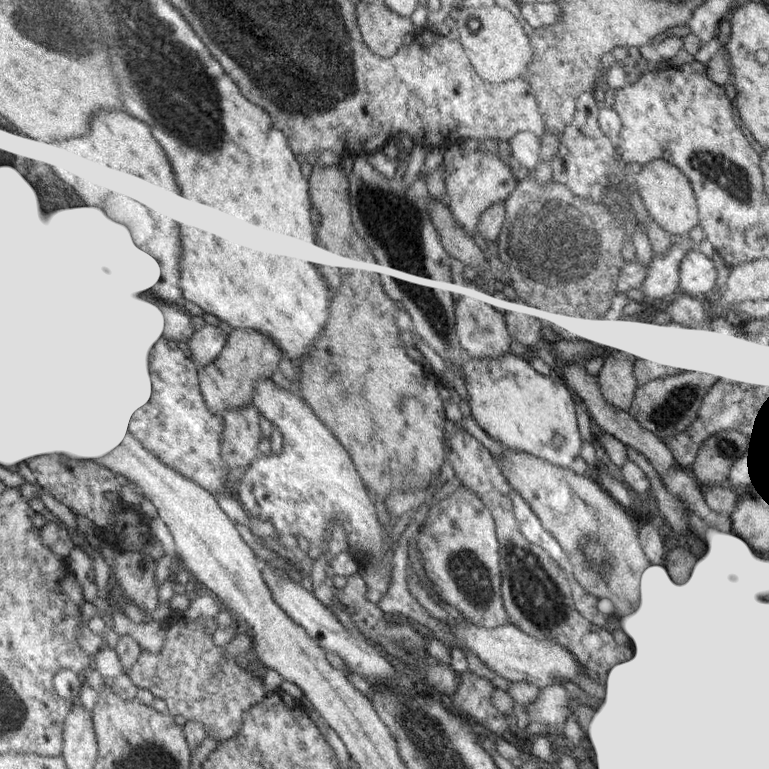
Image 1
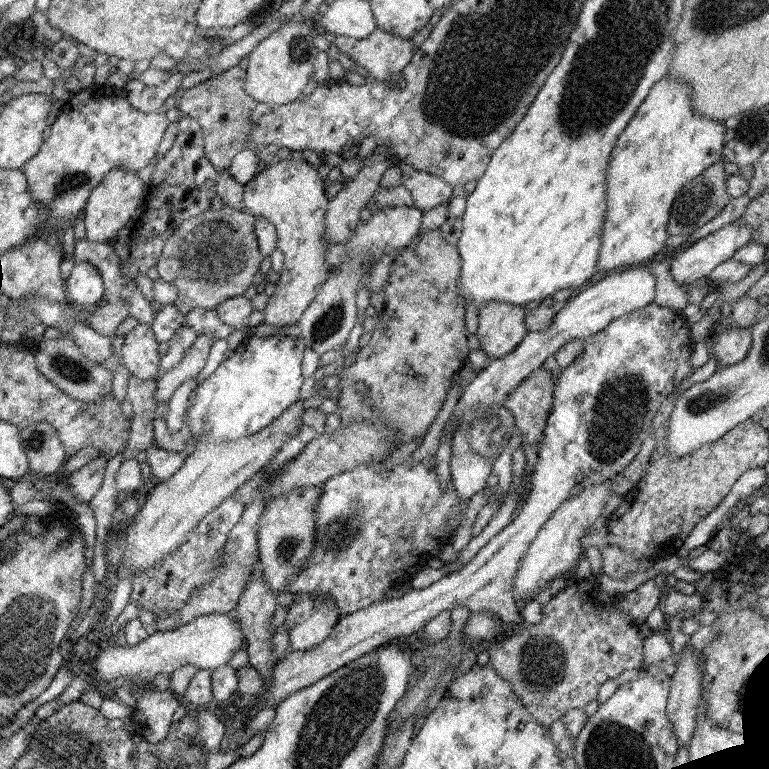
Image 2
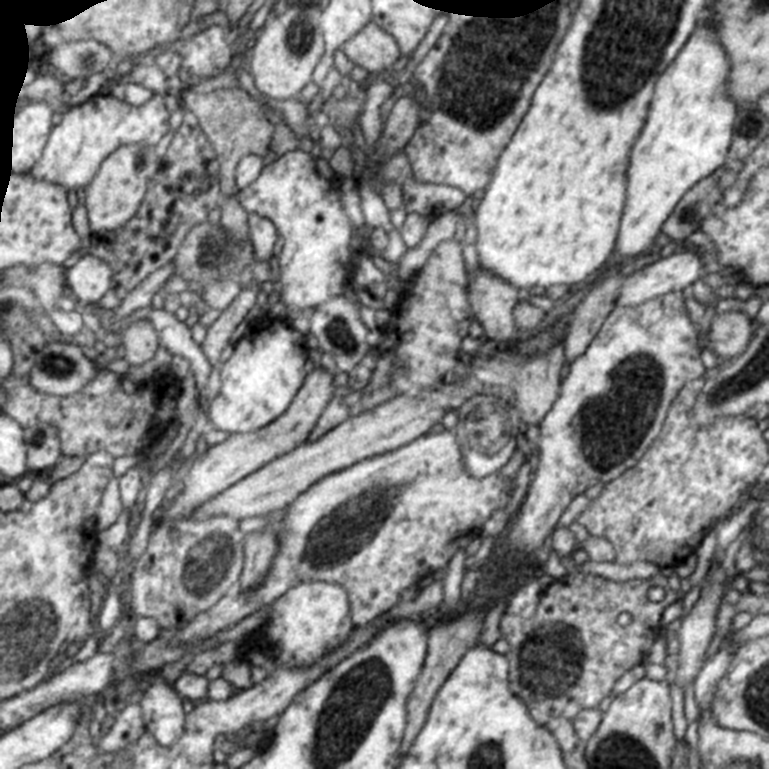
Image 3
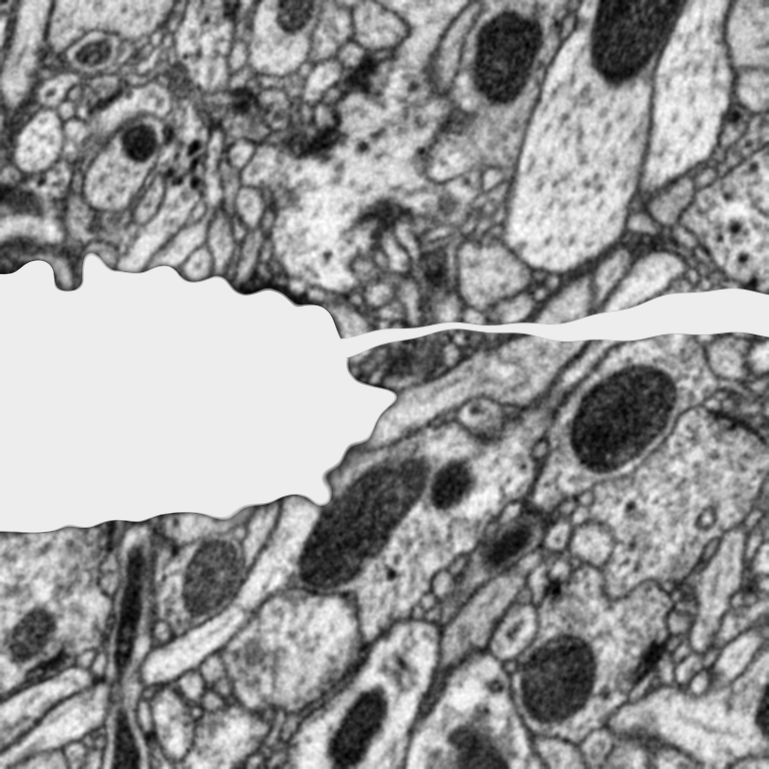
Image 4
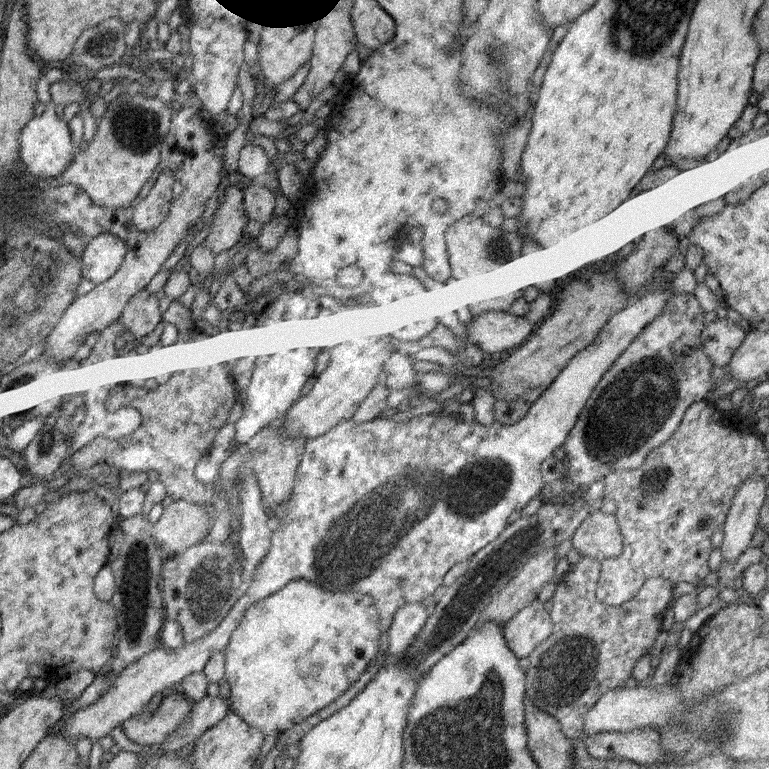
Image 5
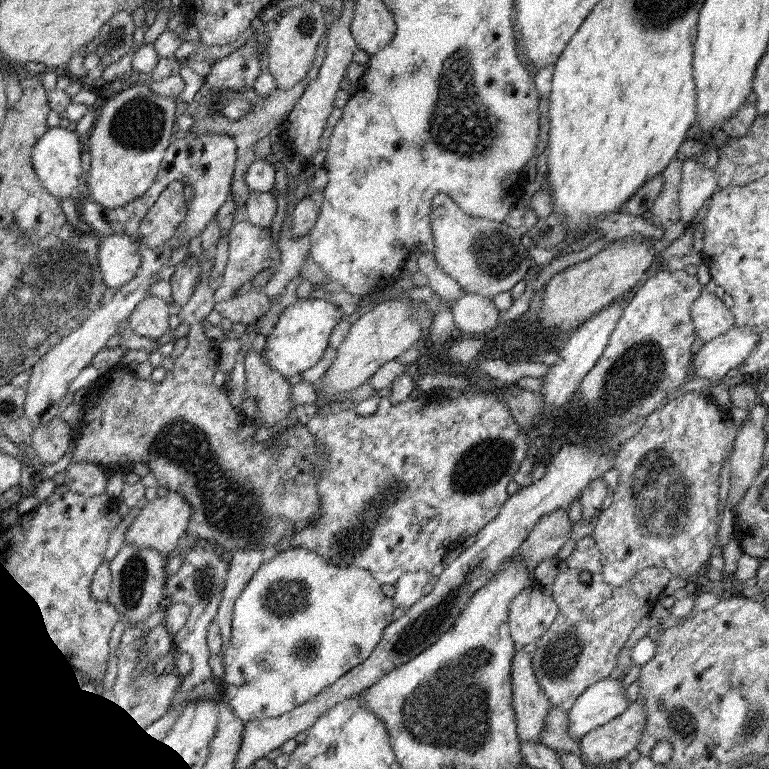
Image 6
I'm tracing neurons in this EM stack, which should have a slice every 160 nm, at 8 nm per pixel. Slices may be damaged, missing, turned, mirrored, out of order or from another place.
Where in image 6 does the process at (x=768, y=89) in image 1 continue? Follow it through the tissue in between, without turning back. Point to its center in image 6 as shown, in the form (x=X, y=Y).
(x=56, y=159)

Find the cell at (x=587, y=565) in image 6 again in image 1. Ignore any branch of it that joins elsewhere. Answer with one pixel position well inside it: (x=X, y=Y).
(x=191, y=675)

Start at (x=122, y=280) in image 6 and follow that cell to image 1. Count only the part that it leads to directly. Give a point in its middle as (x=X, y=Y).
(x=698, y=276)

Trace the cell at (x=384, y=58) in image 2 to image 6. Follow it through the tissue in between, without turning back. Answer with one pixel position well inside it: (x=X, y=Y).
(x=373, y=26)

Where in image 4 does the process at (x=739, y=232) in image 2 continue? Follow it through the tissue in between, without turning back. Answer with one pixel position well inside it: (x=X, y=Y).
(x=377, y=527)

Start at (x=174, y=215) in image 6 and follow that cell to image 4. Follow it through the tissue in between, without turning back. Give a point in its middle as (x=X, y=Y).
(x=145, y=211)

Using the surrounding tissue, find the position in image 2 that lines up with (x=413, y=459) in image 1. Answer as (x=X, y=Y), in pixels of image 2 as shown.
(x=355, y=443)

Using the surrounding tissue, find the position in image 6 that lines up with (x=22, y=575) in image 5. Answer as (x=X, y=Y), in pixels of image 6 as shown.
(x=19, y=566)

